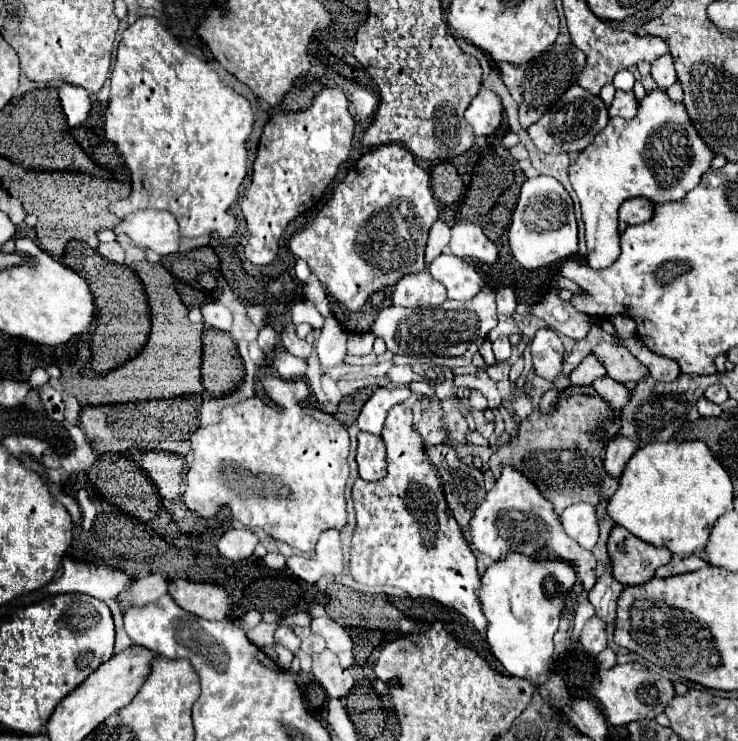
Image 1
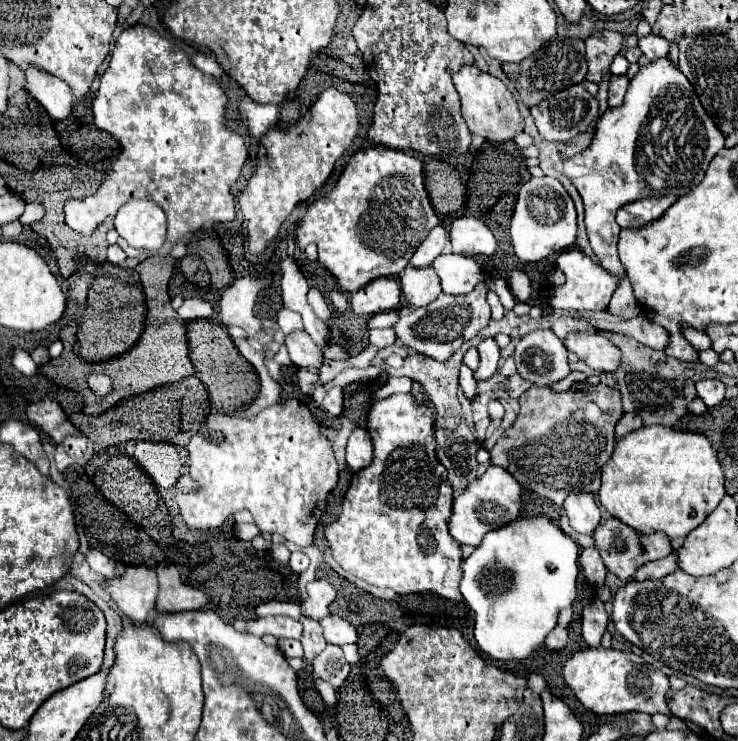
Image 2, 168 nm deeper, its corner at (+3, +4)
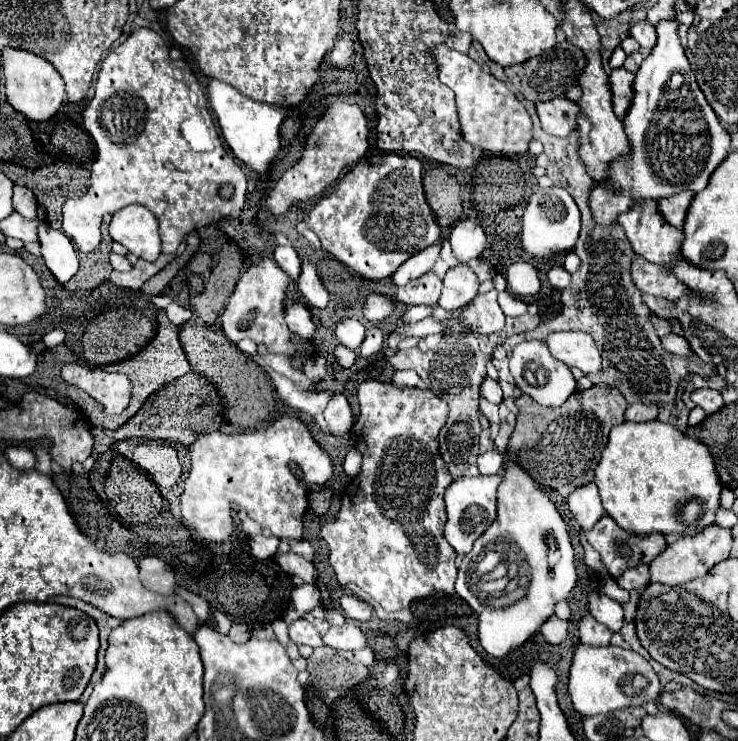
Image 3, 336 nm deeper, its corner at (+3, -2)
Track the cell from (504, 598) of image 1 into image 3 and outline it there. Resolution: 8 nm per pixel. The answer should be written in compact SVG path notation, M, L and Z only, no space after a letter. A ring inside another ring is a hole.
M515 463L505 467L497 497L497 519L475 541L471 553L463 557L455 591L479 615L479 641L485 653L503 659L511 651L525 645L541 629L541 625L555 615L555 605L567 599L573 591L577 571L567 525L563 523L559 511L551 499L537 489L535 481L525 471L515 467ZM547 535L555 537L559 551L559 561L555 565L549 563ZM487 555L495 555L501 561L491 573L481 573L475 569L475 561L487 561ZM521 589L527 589L523 597Z

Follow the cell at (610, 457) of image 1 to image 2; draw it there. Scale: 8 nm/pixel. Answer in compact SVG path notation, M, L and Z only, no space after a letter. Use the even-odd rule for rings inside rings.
M623 413L621 421L617 423L615 437L619 439L619 437L623 437L625 433L629 433L629 431L635 431L635 429L639 429L639 427L643 427L643 419L641 419L639 415L635 415L635 413Z

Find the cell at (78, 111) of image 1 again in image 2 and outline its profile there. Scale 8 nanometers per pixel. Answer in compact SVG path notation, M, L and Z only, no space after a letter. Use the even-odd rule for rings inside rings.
M25 69L25 91L47 111L51 119L65 119L73 107L73 93L65 81L43 71L43 69Z

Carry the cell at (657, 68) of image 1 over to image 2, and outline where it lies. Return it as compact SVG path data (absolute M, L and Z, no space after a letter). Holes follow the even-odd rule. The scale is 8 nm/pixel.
M649 33L647 37L639 39L639 49L643 51L645 57L649 57L649 61L655 61L669 53L669 41L665 37Z

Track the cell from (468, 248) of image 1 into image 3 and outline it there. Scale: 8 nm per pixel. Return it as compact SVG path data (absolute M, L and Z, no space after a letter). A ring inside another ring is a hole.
M459 221L449 233L449 243L453 247L453 255L457 257L457 261L467 263L469 259L479 257L485 251L487 237L481 225L473 221Z

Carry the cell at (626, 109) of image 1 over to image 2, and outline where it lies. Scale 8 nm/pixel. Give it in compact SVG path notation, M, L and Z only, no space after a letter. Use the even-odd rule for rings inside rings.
M611 75L611 83L609 83L609 107L619 107L623 103L627 85L629 85L629 79L625 75L623 77Z

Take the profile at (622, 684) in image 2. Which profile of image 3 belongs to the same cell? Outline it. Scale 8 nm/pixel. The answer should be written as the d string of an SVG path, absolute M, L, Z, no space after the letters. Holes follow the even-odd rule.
M579 645L573 655L571 671L569 671L569 695L573 701L575 711L581 715L597 715L597 713L609 713L625 707L643 707L645 703L653 701L657 703L659 711L667 715L675 715L683 719L679 713L663 707L659 703L661 695L661 681L649 661L645 661L639 653L631 649L621 649L621 647L587 647Z

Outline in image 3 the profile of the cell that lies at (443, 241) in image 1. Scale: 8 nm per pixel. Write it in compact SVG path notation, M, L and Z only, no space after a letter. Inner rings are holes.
M435 243L423 251L419 251L417 255L413 255L411 259L407 259L407 263L403 263L403 267L399 267L399 271L395 271L393 275L393 281L401 287L401 285L407 285L411 279L431 271L431 267L435 265L437 257L439 257L439 251L441 251L441 245Z

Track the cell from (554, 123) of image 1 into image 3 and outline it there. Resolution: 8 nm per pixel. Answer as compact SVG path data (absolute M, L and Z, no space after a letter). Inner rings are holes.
M555 97L545 103L537 103L537 115L541 119L541 127L549 135L567 137L577 131L579 105L567 97Z

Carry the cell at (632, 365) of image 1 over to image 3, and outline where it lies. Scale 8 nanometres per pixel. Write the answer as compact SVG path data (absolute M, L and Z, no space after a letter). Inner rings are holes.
M559 331L551 333L547 339L549 351L569 367L577 367L583 373L597 373L601 369L601 353L591 339L591 335L583 331Z

